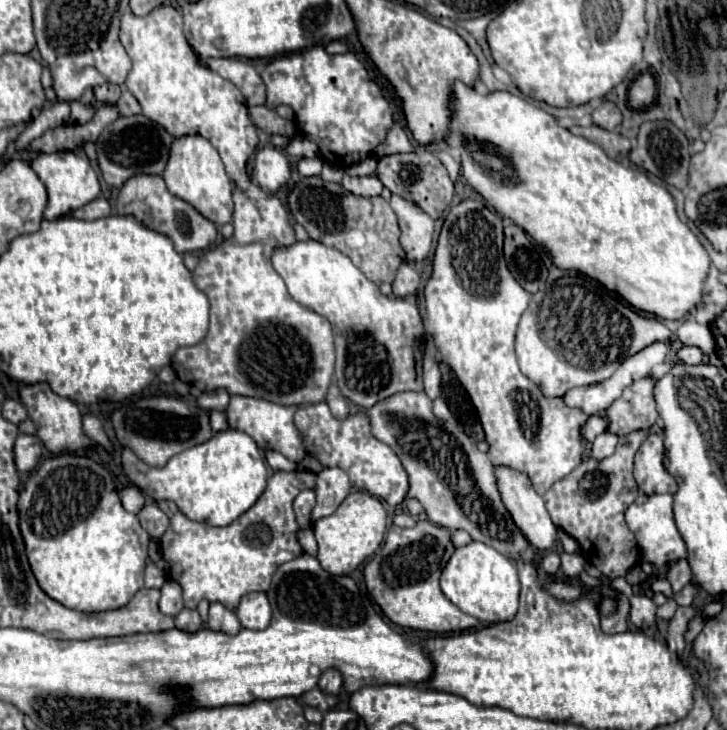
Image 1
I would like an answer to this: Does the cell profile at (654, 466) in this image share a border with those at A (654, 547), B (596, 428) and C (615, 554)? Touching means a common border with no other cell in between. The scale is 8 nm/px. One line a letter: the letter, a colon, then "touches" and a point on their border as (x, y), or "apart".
A: touches (655, 493)
B: apart
C: touches (633, 461)

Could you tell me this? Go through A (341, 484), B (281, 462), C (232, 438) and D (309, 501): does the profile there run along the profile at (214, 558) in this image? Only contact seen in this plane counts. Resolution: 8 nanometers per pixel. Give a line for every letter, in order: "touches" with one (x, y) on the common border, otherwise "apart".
A: touches (314, 482)
B: touches (284, 470)
C: touches (230, 522)
D: touches (292, 505)

